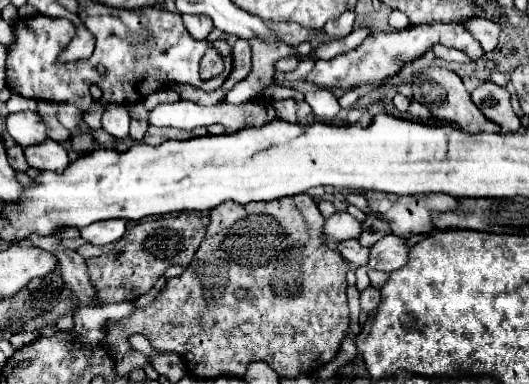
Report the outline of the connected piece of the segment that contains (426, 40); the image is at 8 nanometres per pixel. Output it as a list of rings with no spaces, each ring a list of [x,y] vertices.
[[[432,22],[432,24],[418,24],[410,26],[400,32],[376,32],[370,34],[356,50],[350,50],[346,54],[338,54],[332,60],[316,60],[316,66],[312,72],[308,72],[306,82],[316,84],[320,88],[340,88],[340,90],[352,90],[358,86],[382,86],[388,78],[396,76],[404,68],[402,58],[420,58],[428,50],[432,50],[434,44],[442,44],[448,48],[456,48],[466,52],[472,60],[478,60],[484,50],[476,38],[462,26],[462,24],[446,24],[446,22]]]

